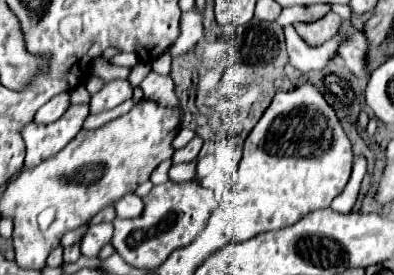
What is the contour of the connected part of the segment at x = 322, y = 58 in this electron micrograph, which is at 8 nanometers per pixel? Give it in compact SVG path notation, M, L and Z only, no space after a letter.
M293 25L285 27L285 39L287 39L287 51L289 51L289 63L299 69L301 73L309 71L321 71L337 53L339 45L345 41L345 33L337 33L333 39L325 41L319 47L309 47L295 31Z

